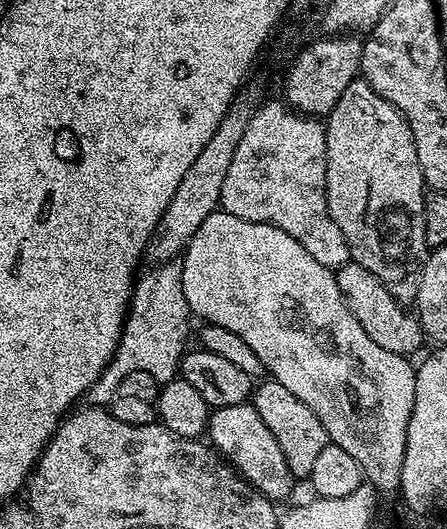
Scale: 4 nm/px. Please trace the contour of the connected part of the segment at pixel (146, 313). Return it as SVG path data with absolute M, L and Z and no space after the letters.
M175 258L149 268L145 276L143 273L135 281L132 301L128 303L128 314L124 318L124 329L120 335L120 345L112 361L86 393L93 405L111 405L118 382L122 382L126 374L134 374L134 370L150 374L150 378L154 378L161 386L177 379L180 359L186 351L184 343L188 340L188 323L194 320L194 314L186 302L186 293L182 290L182 263Z

